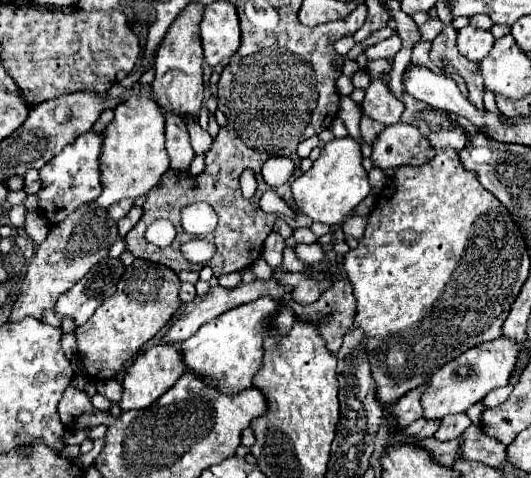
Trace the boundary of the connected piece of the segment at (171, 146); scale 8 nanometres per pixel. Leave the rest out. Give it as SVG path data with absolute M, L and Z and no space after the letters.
M170 112L164 114L166 114L166 150L172 160L170 168L178 172L186 172L190 160L194 158L186 124L178 114L170 114Z

